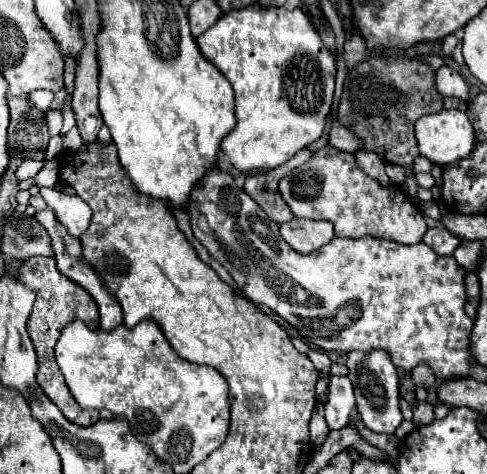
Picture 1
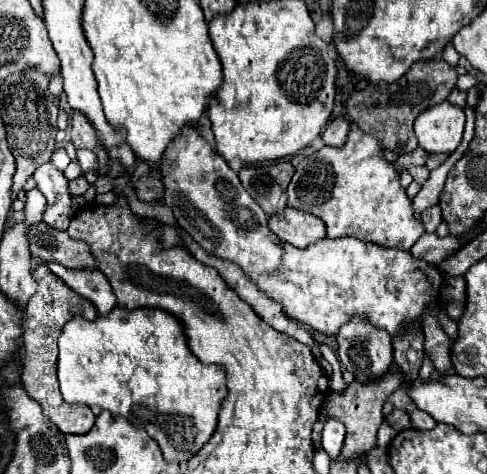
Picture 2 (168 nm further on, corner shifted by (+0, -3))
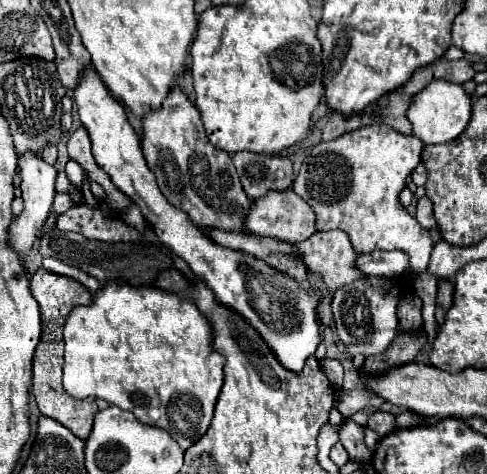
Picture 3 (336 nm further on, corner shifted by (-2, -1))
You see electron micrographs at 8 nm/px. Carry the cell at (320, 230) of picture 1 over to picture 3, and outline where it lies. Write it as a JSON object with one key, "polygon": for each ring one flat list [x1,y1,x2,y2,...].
{"polygon":[[286,189,286,193,268,193,262,197,262,201,254,201,254,209,250,209,250,217,246,221,248,231,260,237,274,237,278,241,288,243,300,243,306,241,316,231,316,215,292,189]]}

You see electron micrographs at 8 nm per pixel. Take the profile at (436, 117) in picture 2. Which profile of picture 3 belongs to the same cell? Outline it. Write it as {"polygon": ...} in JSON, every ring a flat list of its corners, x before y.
{"polygon":[[432,81,418,97,414,97,412,107,408,109,408,119,414,127,414,135,424,145,450,143,466,129,470,121,470,95,466,95,460,85,448,81]]}

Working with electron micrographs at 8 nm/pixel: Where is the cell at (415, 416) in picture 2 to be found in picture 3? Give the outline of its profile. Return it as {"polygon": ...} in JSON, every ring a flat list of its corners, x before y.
{"polygon":[[404,411,400,415,396,415,396,423,398,427,414,427,414,425,426,425,426,419,420,417,420,413,412,413,412,411]]}

